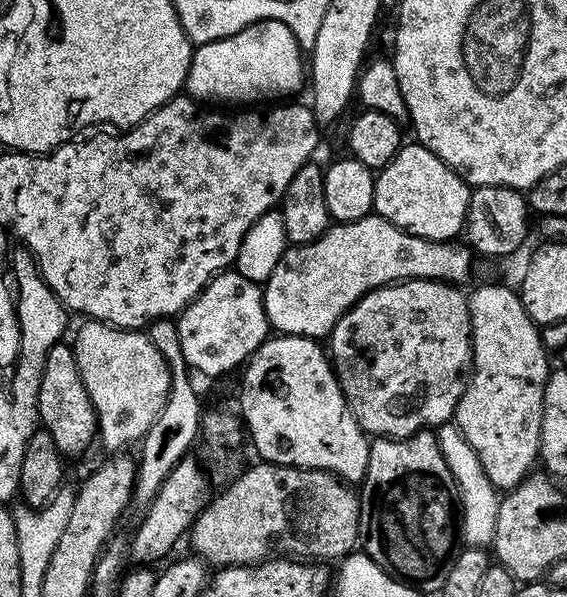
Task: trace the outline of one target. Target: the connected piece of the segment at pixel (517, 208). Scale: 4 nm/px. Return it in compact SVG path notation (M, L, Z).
M475 186L470 189L463 238L474 255L505 258L524 244L529 230L531 234L531 211L522 191L506 186Z

